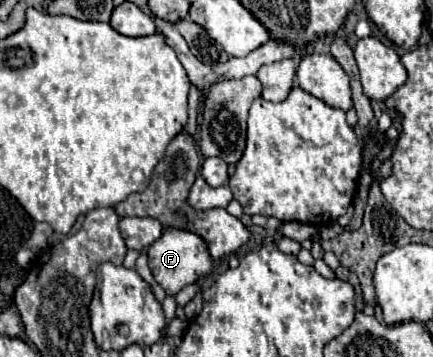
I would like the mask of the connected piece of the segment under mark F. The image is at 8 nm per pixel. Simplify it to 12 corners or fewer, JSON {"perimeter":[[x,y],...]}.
{"perimeter":[[168,229],[148,247],[148,267],[166,295],[210,273],[198,235]]}

